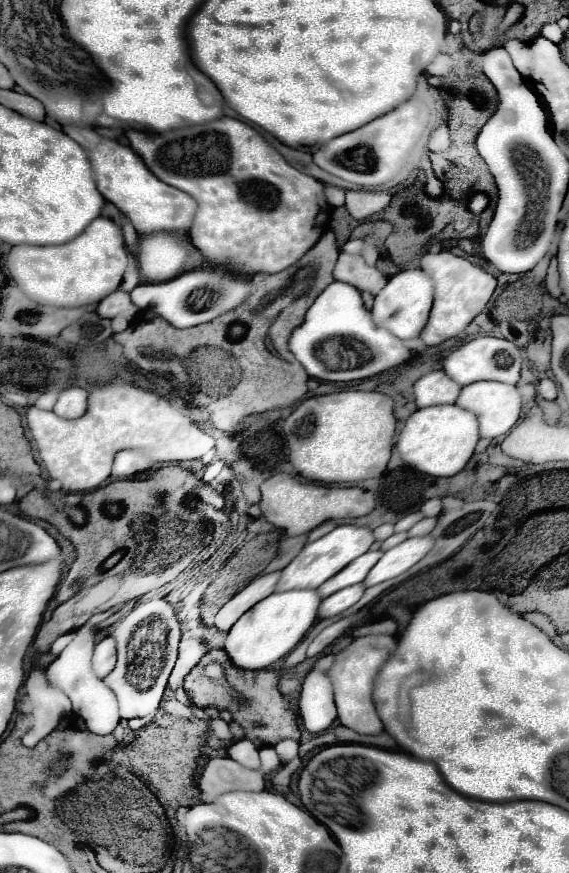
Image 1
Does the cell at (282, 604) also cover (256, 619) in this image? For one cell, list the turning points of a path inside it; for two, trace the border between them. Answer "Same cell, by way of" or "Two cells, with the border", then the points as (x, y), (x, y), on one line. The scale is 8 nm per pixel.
Same cell, by way of (269, 610)

